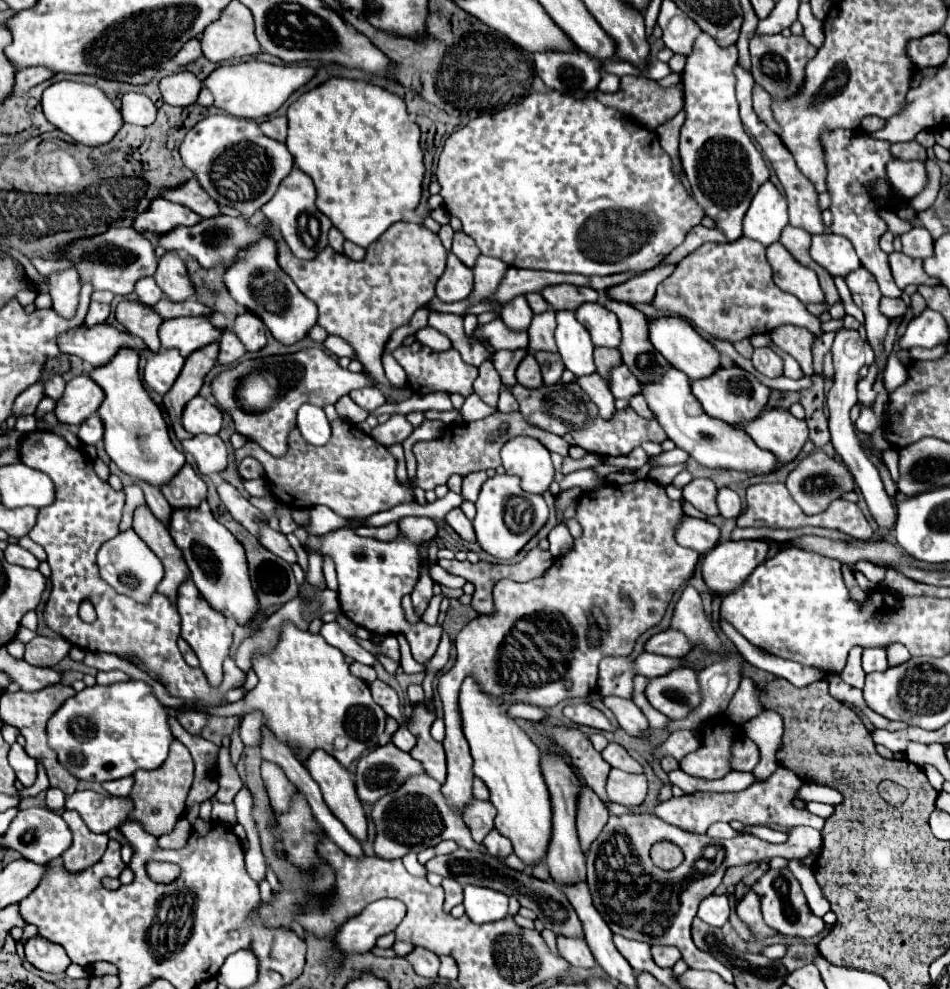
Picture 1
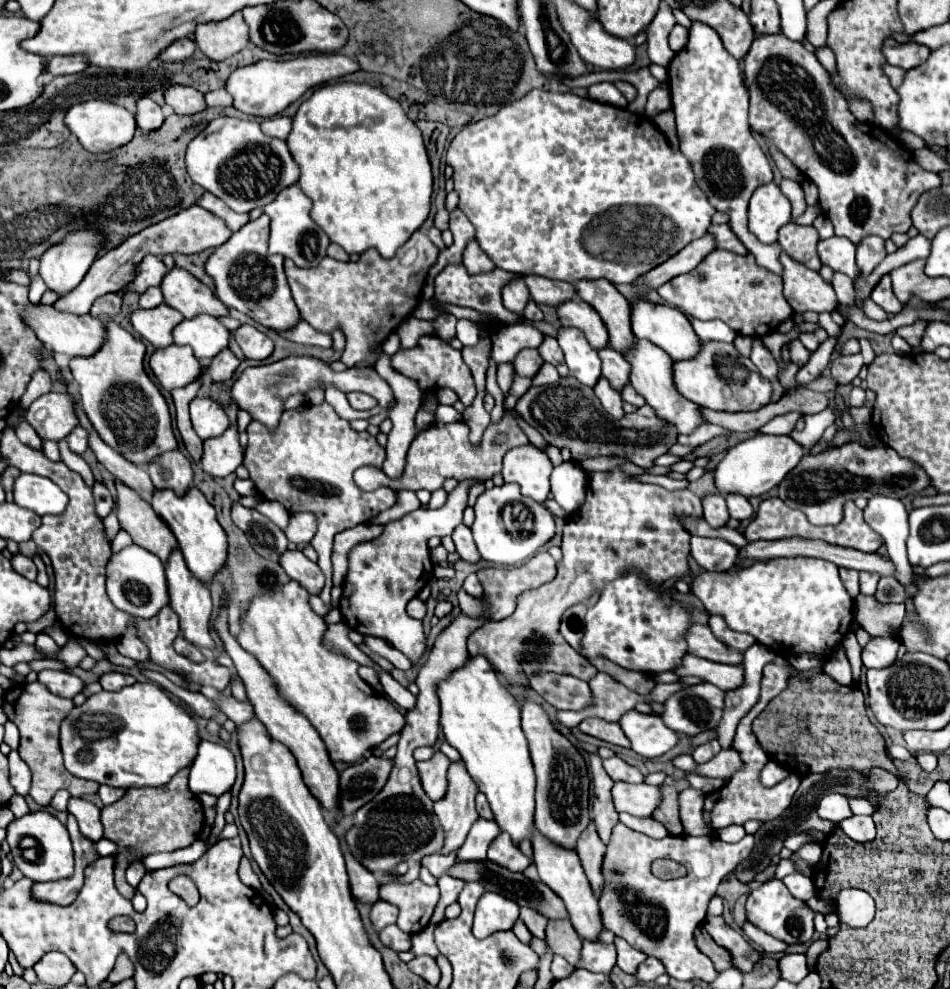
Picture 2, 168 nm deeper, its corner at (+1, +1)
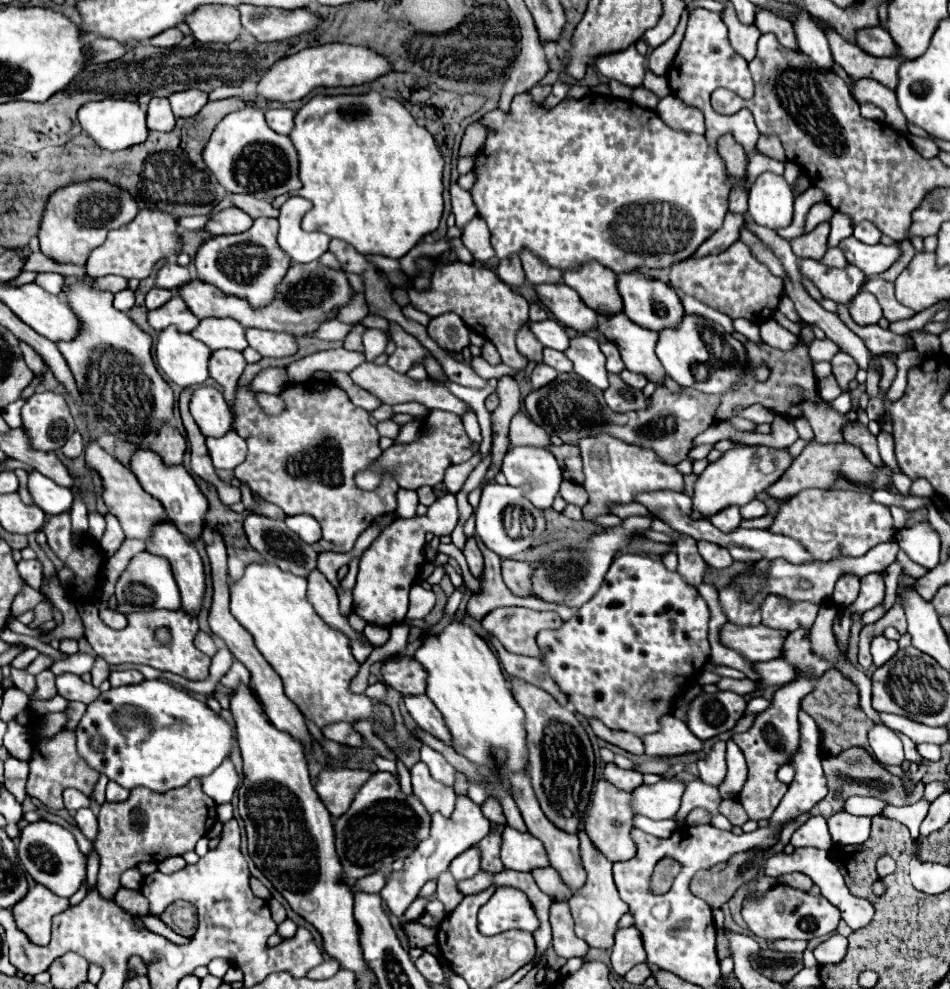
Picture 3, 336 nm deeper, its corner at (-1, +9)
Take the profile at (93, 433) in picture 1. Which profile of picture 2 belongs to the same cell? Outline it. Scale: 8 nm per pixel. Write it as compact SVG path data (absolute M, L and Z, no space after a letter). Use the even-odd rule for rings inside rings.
M74 428L68 436L68 446L74 454L82 454L86 448L88 448L88 436L86 436L86 430L84 428Z

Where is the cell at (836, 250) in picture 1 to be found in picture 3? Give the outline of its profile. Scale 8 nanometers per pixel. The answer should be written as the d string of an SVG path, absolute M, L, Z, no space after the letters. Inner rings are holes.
M854 236L844 238L838 248L844 252L846 260L850 264L854 264L856 268L860 268L868 278L874 278L878 274L882 274L884 270L890 268L890 264L900 256L900 250L896 244L892 246L884 246L884 244L874 244L868 246L860 240L856 240Z

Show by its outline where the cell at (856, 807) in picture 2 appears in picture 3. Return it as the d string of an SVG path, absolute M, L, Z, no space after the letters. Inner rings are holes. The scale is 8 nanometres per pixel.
M922 798L922 800L916 802L916 804L900 806L900 808L888 804L888 806L882 808L882 814L884 814L886 818L892 818L892 820L902 822L904 826L908 826L908 830L912 832L912 836L916 836L920 824L922 824L922 820L924 820L924 816L926 816L926 812L928 812L928 806L930 806L930 802L928 802L926 798Z

